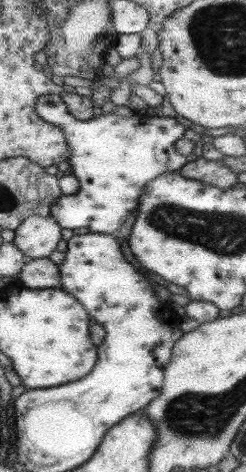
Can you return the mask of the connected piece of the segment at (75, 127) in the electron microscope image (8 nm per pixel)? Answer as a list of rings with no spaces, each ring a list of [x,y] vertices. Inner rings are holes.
[[[44,96],[36,102],[36,114],[44,122],[59,126],[66,141],[68,156],[68,173],[71,173],[79,182],[80,188],[76,194],[60,195],[49,206],[49,215],[66,230],[74,228],[88,228],[90,233],[116,235],[120,224],[137,212],[137,203],[144,185],[164,172],[176,172],[183,164],[202,157],[202,144],[200,132],[197,129],[181,126],[174,118],[144,118],[138,114],[128,117],[108,113],[93,116],[85,121],[72,118],[66,106],[56,96]],[[177,140],[193,142],[192,152],[188,156],[178,154],[175,149]]]

